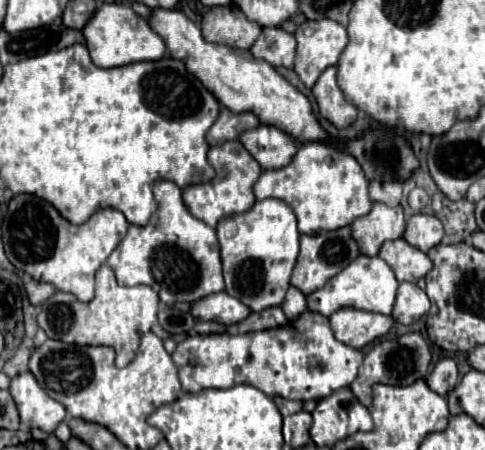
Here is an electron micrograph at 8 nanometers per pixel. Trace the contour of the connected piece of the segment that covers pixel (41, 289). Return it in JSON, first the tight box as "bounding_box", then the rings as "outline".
{"bounding_box":[25,277,57,305],"outline":[[[25,277],[25,291],[29,295],[29,301],[33,305],[41,305],[45,299],[49,299],[49,295],[53,295],[57,289],[51,283],[45,281],[35,281],[31,277]]]}

